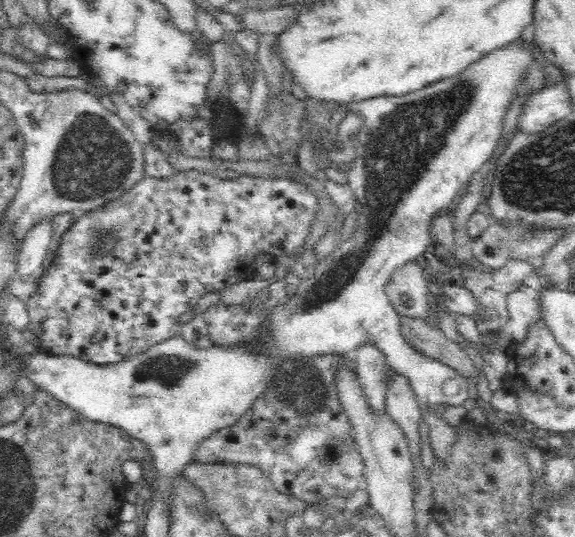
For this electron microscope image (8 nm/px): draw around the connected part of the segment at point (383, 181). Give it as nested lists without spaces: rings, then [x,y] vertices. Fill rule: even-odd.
[[[517,37],[517,39],[513,39],[509,41],[509,43],[505,43],[505,45],[501,45],[501,47],[495,47],[495,49],[491,49],[491,51],[487,51],[485,57],[481,57],[481,59],[473,61],[471,65],[467,65],[467,69],[461,71],[457,77],[447,77],[447,79],[443,79],[443,81],[431,83],[431,85],[427,85],[427,87],[423,87],[423,89],[419,89],[419,91],[415,91],[415,93],[411,93],[411,95],[371,98],[357,102],[350,108],[352,113],[363,114],[365,116],[365,121],[363,124],[360,124],[361,129],[358,133],[359,143],[355,147],[357,161],[349,172],[349,183],[355,188],[355,192],[357,192],[357,196],[359,196],[359,212],[356,226],[351,235],[349,235],[347,239],[344,239],[332,253],[320,259],[317,267],[315,267],[313,277],[301,279],[295,295],[291,295],[291,297],[287,296],[285,303],[267,304],[261,310],[261,323],[259,323],[259,327],[253,331],[251,339],[223,344],[213,342],[211,347],[199,347],[197,344],[192,345],[180,332],[176,332],[175,335],[167,337],[167,339],[161,341],[161,343],[150,345],[145,351],[131,356],[131,359],[106,365],[86,362],[69,354],[56,356],[51,353],[45,353],[45,351],[42,354],[25,354],[20,356],[21,358],[28,359],[27,371],[25,371],[23,375],[29,377],[37,386],[40,385],[40,387],[46,389],[51,395],[65,402],[67,406],[85,418],[91,421],[105,421],[110,423],[111,425],[124,429],[132,438],[141,442],[148,450],[149,455],[151,455],[151,459],[154,461],[158,471],[162,472],[160,491],[167,493],[167,477],[169,475],[175,475],[177,471],[184,471],[185,466],[193,459],[196,451],[203,442],[213,437],[218,431],[233,427],[243,415],[249,413],[249,411],[261,401],[260,399],[265,397],[266,393],[275,385],[276,379],[282,371],[282,367],[286,366],[287,362],[306,362],[310,359],[316,360],[317,358],[326,357],[326,355],[337,356],[341,354],[347,358],[351,358],[354,349],[357,349],[359,345],[372,343],[387,356],[389,365],[396,373],[402,373],[410,380],[418,407],[420,408],[421,422],[425,424],[429,445],[432,447],[434,462],[439,462],[441,470],[446,470],[453,445],[455,445],[459,439],[460,428],[459,425],[454,425],[445,419],[440,413],[439,408],[440,406],[462,406],[465,400],[468,399],[467,386],[469,380],[461,376],[455,369],[441,363],[438,359],[427,357],[412,347],[410,342],[402,336],[400,329],[401,321],[399,321],[401,315],[399,315],[389,301],[385,288],[390,282],[391,276],[399,267],[405,267],[407,263],[414,261],[420,262],[427,247],[429,247],[429,244],[434,240],[431,229],[432,220],[438,216],[440,210],[449,206],[449,204],[462,193],[466,184],[469,182],[469,177],[474,173],[473,171],[477,171],[482,165],[485,165],[491,155],[493,155],[495,149],[497,149],[497,145],[501,141],[503,133],[505,133],[505,115],[507,115],[507,111],[509,111],[509,106],[512,104],[513,98],[519,93],[522,83],[526,82],[526,75],[530,74],[532,67],[538,62],[536,51],[537,47],[533,41],[527,42],[527,40]]]

